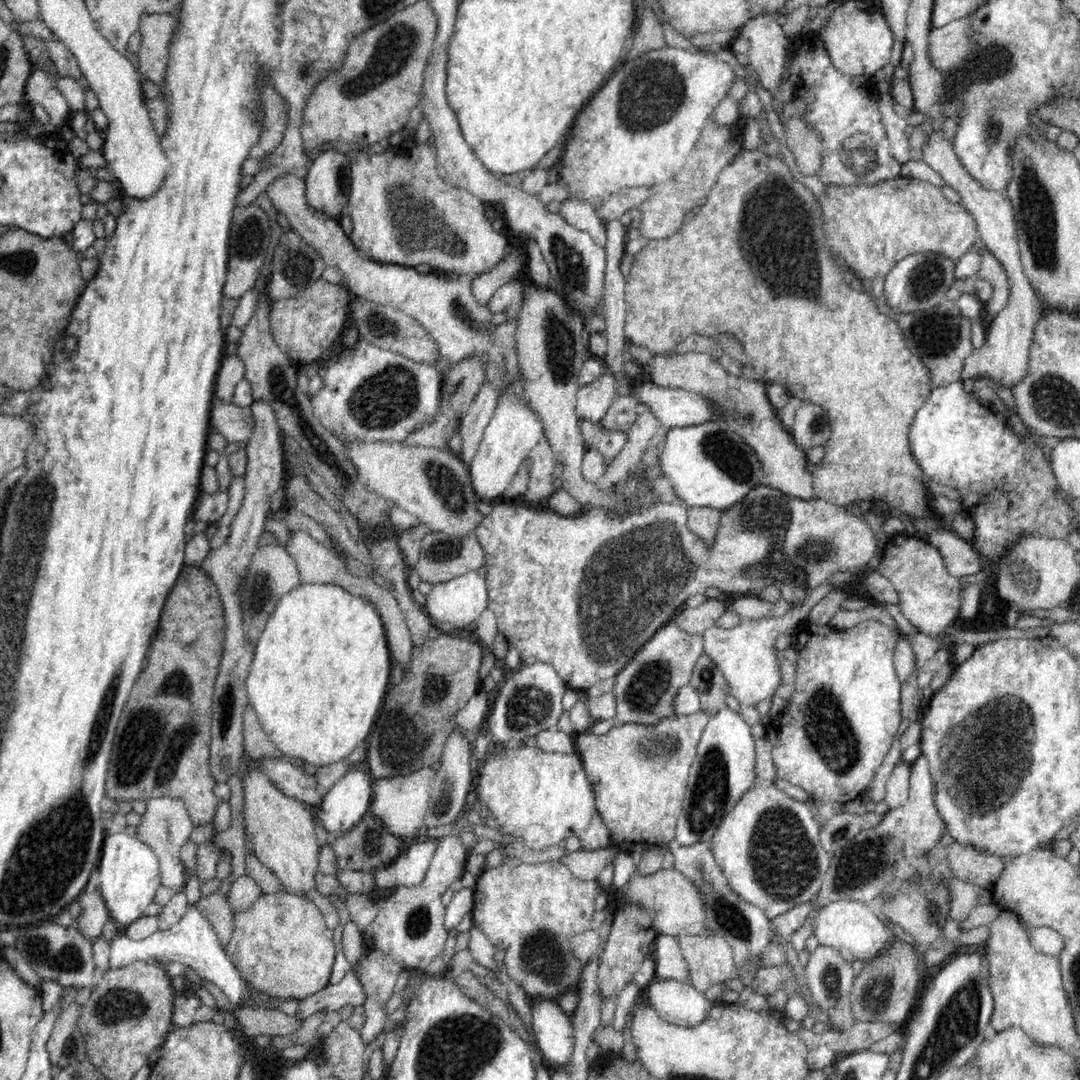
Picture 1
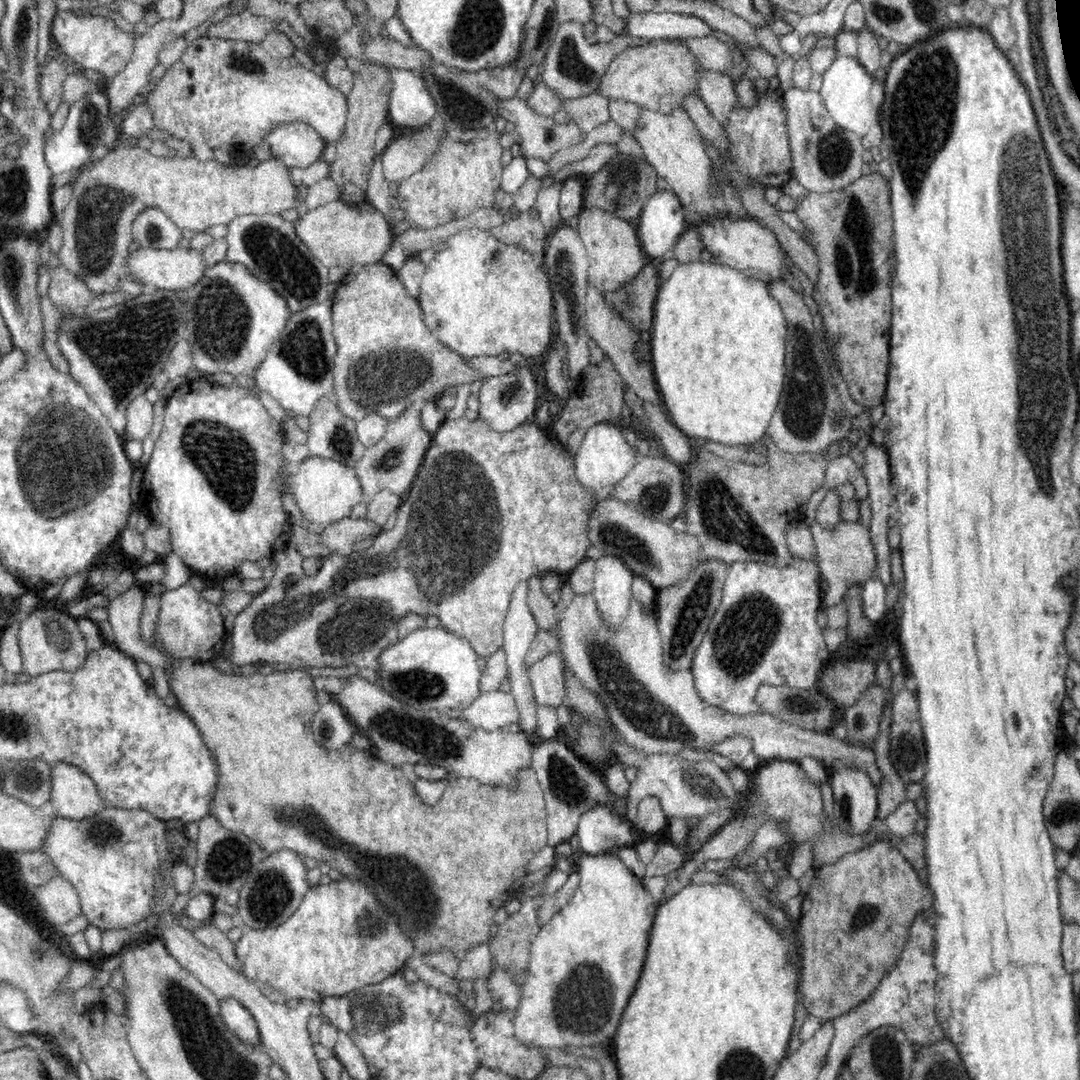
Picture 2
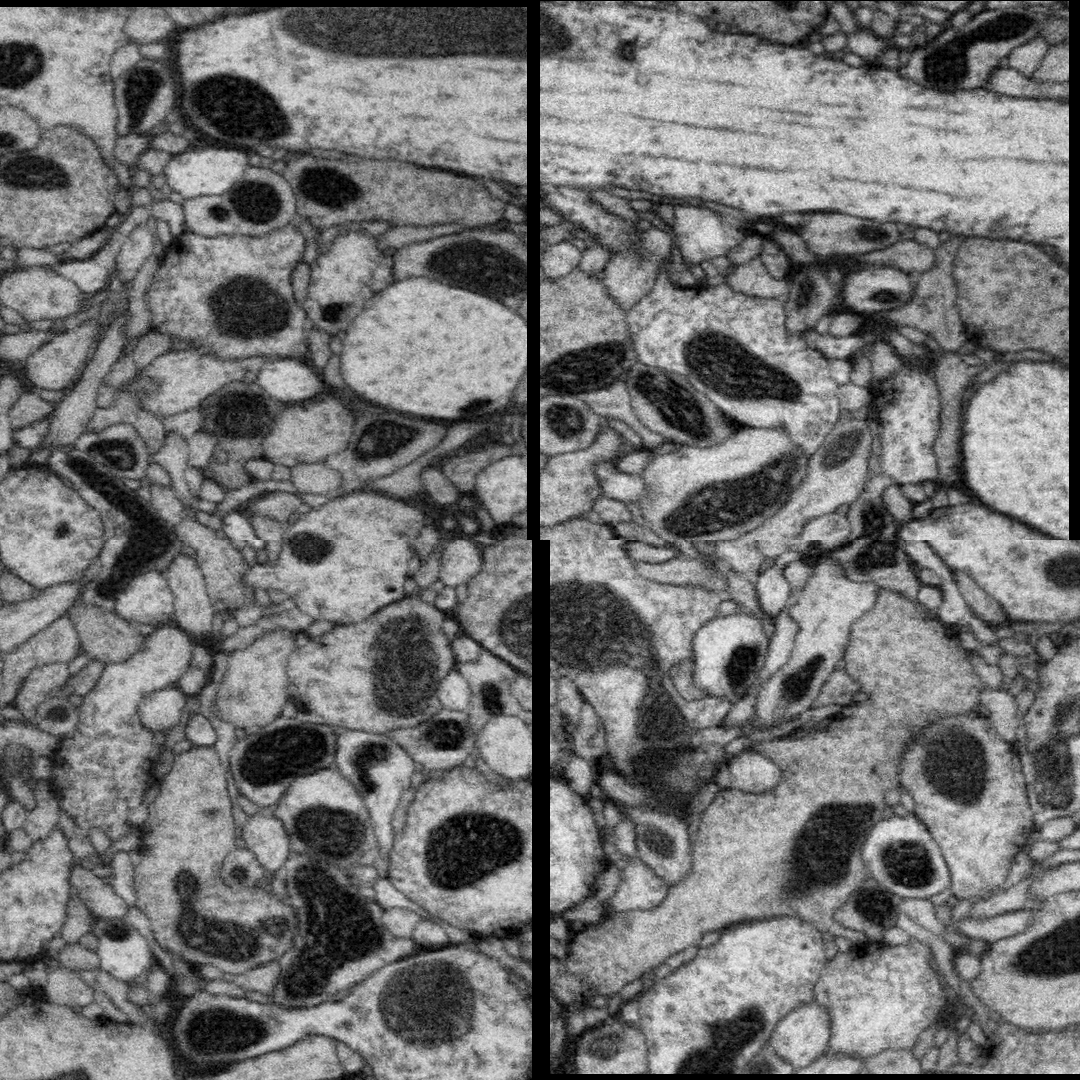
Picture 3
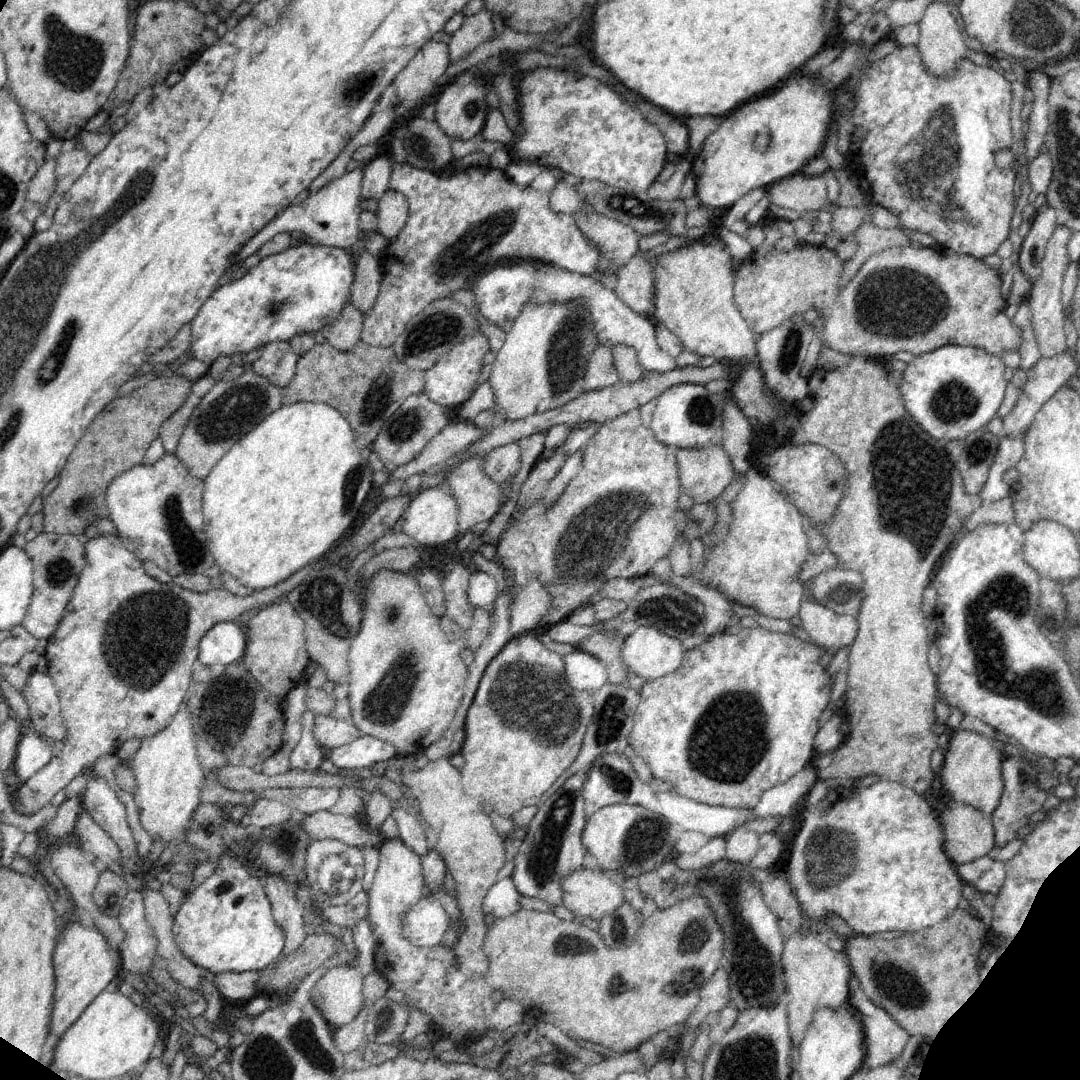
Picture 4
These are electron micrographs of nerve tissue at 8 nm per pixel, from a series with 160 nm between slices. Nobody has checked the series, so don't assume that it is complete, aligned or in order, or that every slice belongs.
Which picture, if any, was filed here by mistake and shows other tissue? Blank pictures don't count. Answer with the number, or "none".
none

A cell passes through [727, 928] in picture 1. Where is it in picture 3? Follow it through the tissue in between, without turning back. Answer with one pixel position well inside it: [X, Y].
[263, 766]

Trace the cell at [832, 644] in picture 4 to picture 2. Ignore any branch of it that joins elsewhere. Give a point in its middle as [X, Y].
[192, 628]

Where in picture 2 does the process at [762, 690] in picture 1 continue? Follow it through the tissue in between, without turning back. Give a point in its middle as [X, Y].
[325, 490]

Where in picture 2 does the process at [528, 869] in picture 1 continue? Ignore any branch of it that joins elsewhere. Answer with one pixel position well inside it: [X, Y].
[462, 179]

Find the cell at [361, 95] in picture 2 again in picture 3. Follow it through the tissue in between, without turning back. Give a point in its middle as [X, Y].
[103, 635]

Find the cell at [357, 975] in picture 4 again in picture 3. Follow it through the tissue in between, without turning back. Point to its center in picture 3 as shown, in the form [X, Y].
[36, 686]

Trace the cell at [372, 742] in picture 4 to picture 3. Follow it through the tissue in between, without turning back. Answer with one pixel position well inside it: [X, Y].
[237, 527]

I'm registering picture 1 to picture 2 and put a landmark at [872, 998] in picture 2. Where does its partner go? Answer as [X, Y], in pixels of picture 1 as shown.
[361, 3]

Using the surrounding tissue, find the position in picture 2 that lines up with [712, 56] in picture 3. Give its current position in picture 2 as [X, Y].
[1059, 579]

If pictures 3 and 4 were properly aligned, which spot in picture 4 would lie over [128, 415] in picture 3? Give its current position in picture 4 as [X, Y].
[179, 799]

